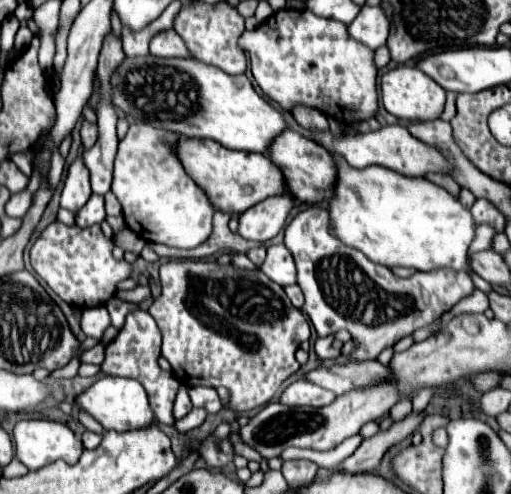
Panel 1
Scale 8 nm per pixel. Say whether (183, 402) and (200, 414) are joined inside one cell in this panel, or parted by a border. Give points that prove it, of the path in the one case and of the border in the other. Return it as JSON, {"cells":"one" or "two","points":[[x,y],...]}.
{"cells":"two","points":[[176,421],[179,421],[183,419],[183,417],[186,417],[194,409],[194,407]]}

